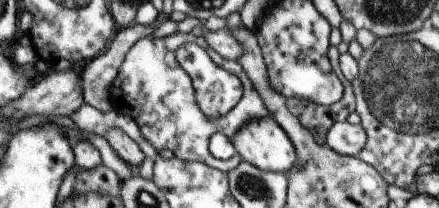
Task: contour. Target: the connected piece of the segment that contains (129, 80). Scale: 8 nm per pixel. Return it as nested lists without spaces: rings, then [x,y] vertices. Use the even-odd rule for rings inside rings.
[[[173,32],[162,38],[152,39],[144,37],[137,39],[123,57],[122,63],[116,72],[116,77],[109,87],[110,105],[114,110],[130,116],[140,130],[140,135],[146,143],[155,150],[170,150],[174,158],[180,161],[202,162],[208,167],[227,172],[234,169],[240,157],[234,153],[232,158],[226,161],[217,161],[210,155],[207,143],[214,133],[220,132],[228,139],[243,126],[247,119],[270,116],[259,93],[253,88],[241,65],[235,61],[224,59],[217,51],[214,51],[202,37],[195,37],[190,32]],[[190,42],[199,45],[208,57],[228,73],[233,73],[240,80],[243,87],[240,99],[226,112],[216,119],[208,119],[197,106],[193,96],[191,79],[176,61],[174,52],[183,43]]]

